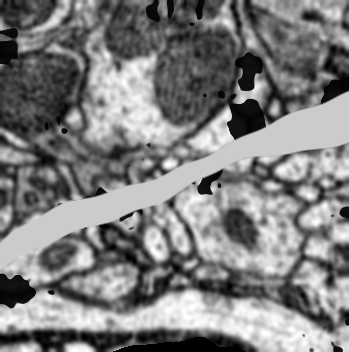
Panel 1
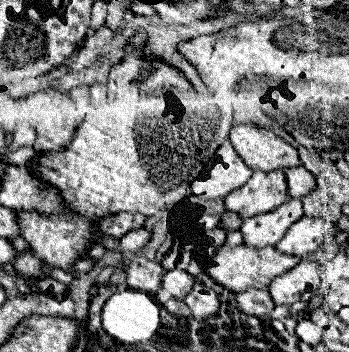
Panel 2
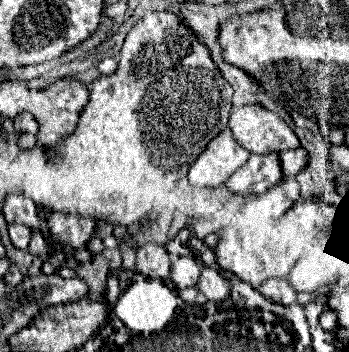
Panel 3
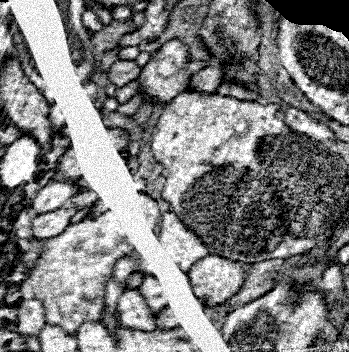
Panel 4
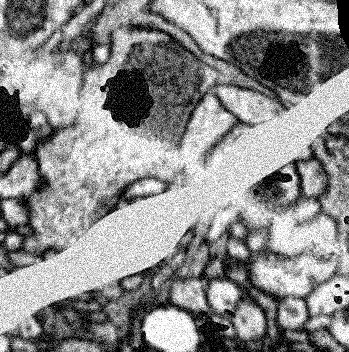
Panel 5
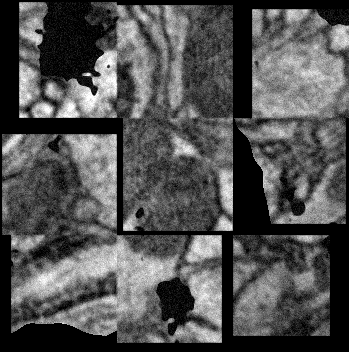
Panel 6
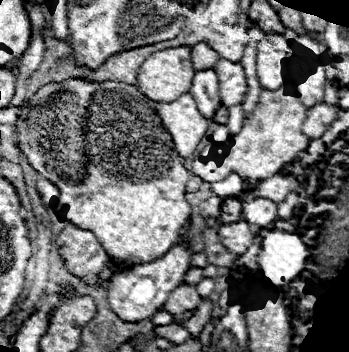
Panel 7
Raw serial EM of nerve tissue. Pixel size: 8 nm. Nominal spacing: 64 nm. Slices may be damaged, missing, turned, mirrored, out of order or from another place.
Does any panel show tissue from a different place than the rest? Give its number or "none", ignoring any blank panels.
none

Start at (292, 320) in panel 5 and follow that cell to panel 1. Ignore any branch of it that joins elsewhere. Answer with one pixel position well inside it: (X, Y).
(307, 273)

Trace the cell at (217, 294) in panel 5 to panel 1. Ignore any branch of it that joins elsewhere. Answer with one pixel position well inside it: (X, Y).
(156, 245)

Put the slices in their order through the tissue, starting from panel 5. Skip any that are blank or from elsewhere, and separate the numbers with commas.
5, 2, 3, 7, 4, 6, 1

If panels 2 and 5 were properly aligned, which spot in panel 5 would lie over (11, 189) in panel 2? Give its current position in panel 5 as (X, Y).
(30, 184)

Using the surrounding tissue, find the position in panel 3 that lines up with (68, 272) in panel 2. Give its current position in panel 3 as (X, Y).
(82, 260)

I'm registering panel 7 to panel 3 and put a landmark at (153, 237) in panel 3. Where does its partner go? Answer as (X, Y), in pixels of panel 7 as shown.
(219, 225)

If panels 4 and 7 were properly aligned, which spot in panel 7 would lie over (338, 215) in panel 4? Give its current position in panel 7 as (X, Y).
(36, 93)

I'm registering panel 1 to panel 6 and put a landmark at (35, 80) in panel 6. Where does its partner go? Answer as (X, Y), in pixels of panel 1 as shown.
(267, 94)

